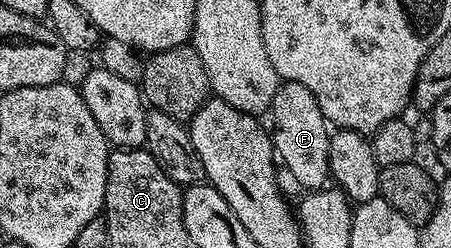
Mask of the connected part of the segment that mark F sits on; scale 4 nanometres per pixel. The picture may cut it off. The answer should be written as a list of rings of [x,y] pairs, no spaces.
[[[286,81],[278,84],[277,94],[273,100],[271,118],[277,130],[272,130],[273,147],[280,164],[302,185],[302,190],[320,189],[330,180],[329,175],[329,139],[331,126],[325,120],[315,95],[302,87],[300,83]]]

